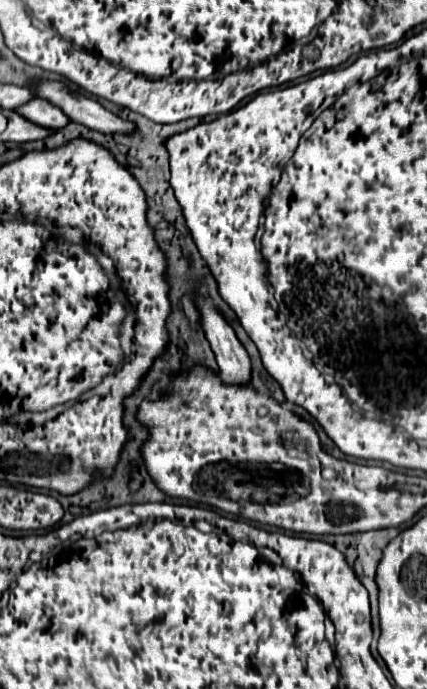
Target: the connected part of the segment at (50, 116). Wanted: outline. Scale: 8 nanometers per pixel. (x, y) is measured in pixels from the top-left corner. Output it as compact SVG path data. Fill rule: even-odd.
M33 99L29 101L29 105L21 105L17 113L25 115L29 121L47 129L61 129L61 127L67 127L71 121L59 107L55 107L47 99Z

